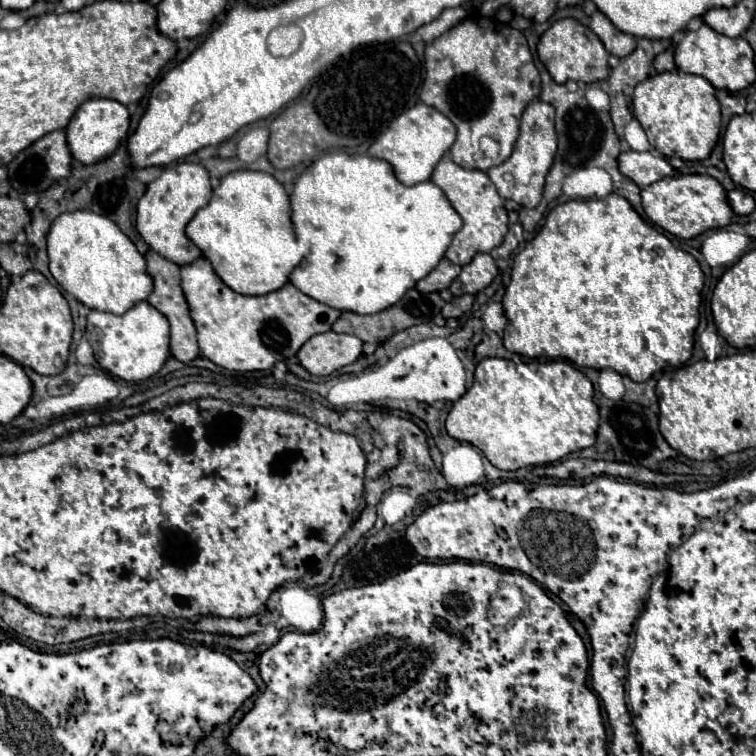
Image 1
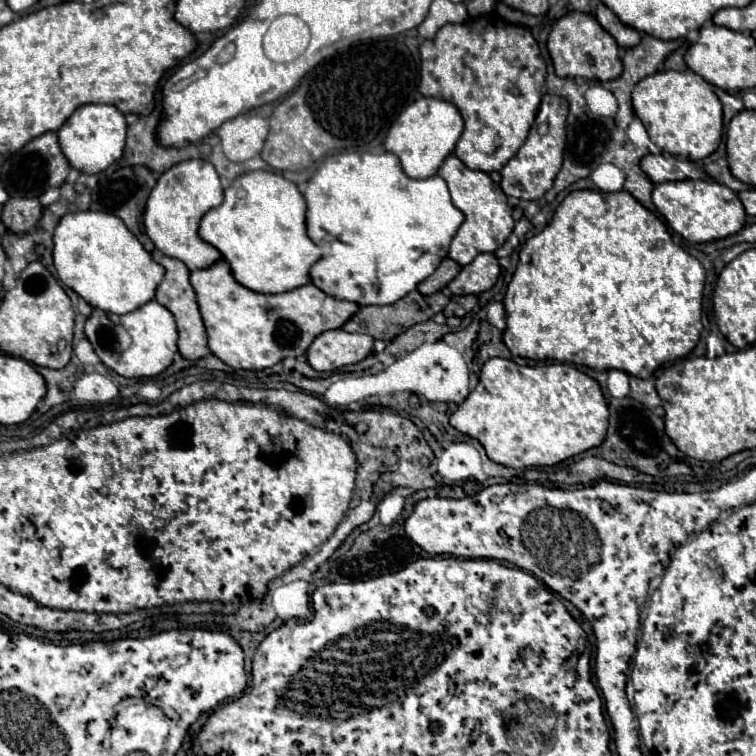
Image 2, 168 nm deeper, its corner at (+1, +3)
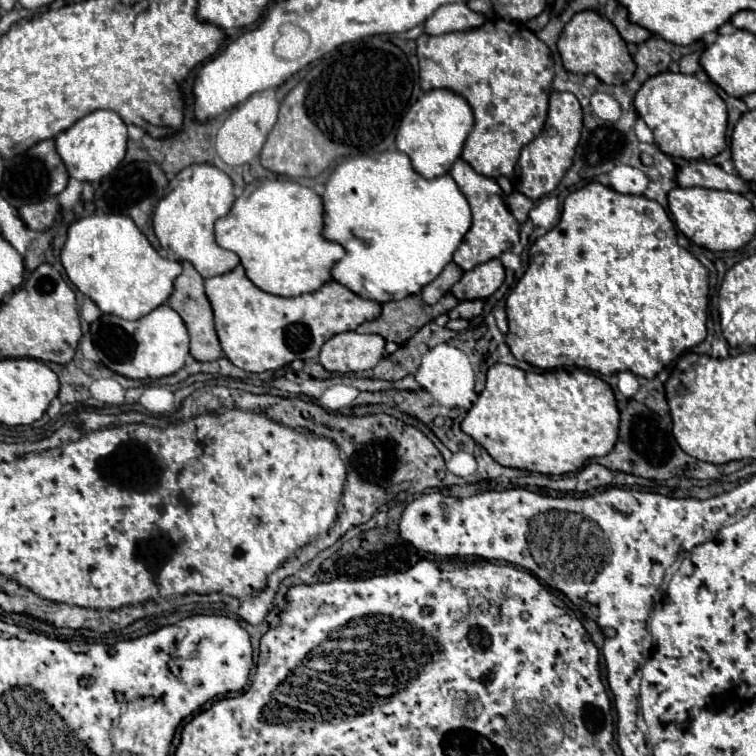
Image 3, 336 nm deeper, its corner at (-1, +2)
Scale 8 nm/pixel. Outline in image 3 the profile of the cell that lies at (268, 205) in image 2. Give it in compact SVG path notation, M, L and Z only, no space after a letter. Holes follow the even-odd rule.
M258 179L246 185L244 193L236 197L228 215L214 223L214 235L222 249L234 251L240 257L246 277L258 289L280 297L296 297L320 289L326 281L330 281L332 265L344 255L340 245L328 243L322 237L322 199L310 187L290 179Z

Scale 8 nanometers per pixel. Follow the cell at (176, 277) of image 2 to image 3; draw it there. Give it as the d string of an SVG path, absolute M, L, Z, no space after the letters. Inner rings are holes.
M184 261L182 263L184 271L182 275L176 277L174 281L174 291L172 295L168 297L168 305L182 317L182 321L186 323L186 329L188 329L188 335L190 335L190 355L196 359L196 361L214 361L214 359L220 359L224 353L222 353L222 347L220 347L220 341L216 337L216 331L214 331L214 321L212 321L212 307L208 303L208 297L204 293L204 279L202 275L188 263Z

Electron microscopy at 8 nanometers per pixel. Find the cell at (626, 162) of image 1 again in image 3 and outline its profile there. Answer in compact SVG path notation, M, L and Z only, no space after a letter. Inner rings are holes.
M690 161L676 171L676 183L680 187L706 187L706 189L724 189L732 193L748 193L750 187L738 175L726 173L722 167L706 161Z

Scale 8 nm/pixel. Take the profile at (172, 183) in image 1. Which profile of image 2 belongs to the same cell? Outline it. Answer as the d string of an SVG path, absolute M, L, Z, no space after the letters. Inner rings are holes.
M186 160L170 170L166 170L154 190L148 196L146 212L144 212L144 226L148 238L156 244L156 248L170 256L182 260L190 270L202 270L216 264L222 254L208 242L198 236L198 224L202 216L220 206L224 200L224 188L220 176L216 174L214 166L208 160Z

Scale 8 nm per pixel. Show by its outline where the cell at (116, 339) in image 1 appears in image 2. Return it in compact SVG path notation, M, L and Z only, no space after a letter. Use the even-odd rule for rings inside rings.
M150 300L138 310L124 316L94 310L92 316L86 320L86 338L90 340L94 352L100 356L104 366L108 366L124 378L156 376L162 370L166 370L178 354L178 328L174 316L156 300Z

